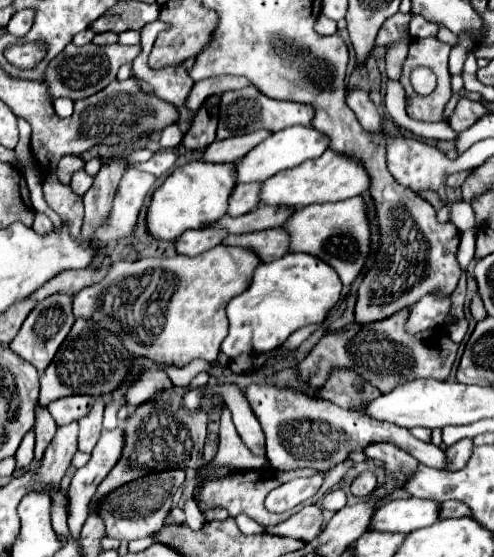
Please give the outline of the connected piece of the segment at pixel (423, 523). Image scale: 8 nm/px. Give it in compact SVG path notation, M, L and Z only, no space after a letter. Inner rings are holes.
M395 499L383 503L371 521L373 531L399 531L399 533L411 533L421 527L429 527L439 519L441 503L431 499Z

